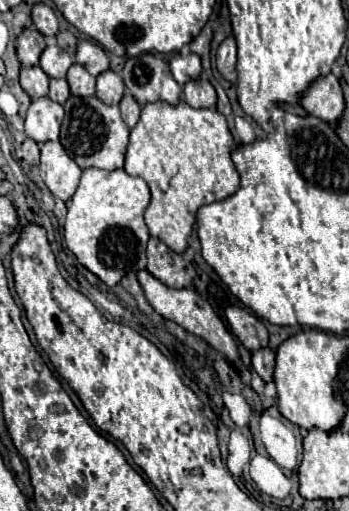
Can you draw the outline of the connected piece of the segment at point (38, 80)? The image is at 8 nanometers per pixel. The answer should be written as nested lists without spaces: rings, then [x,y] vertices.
[[[21,69],[21,87],[29,93],[29,97],[35,101],[39,97],[47,97],[49,93],[49,77],[43,69]]]

